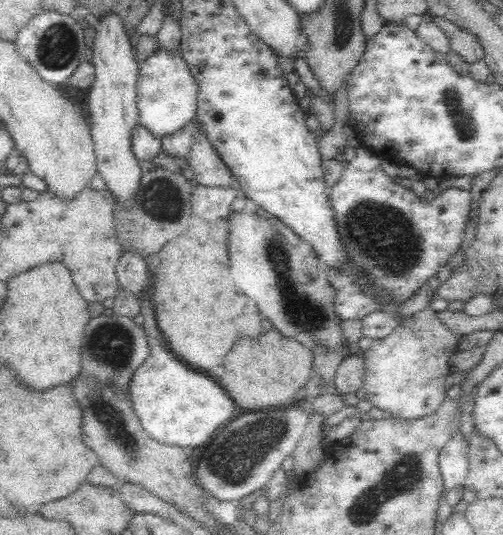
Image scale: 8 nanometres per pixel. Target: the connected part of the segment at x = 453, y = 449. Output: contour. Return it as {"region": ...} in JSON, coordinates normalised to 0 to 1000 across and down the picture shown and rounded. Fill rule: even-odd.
{"region":[[[911,804],[879,837],[873,864],[885,916],[895,916],[907,905],[920,905],[930,884],[930,828]]]}

